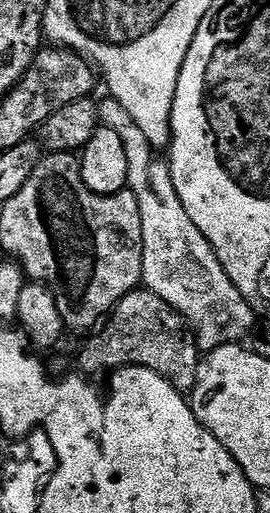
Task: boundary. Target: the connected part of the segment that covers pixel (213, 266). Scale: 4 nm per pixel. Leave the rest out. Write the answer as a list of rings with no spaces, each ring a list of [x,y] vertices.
[[[113,98],[98,104],[98,115],[105,127],[120,134],[124,150],[128,154],[128,178],[126,183],[140,206],[142,219],[142,284],[155,292],[168,306],[172,306],[196,332],[195,344],[201,353],[208,353],[222,345],[239,343],[254,326],[251,301],[243,300],[240,290],[228,278],[214,248],[200,234],[196,222],[188,218],[188,210],[176,194],[165,163],[154,164],[156,149],[144,138],[144,130],[136,126],[132,114]]]

